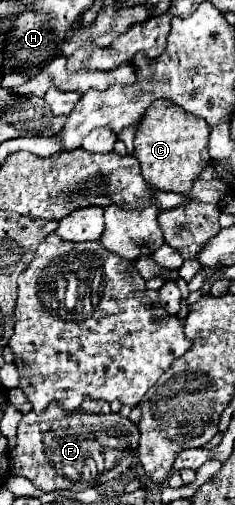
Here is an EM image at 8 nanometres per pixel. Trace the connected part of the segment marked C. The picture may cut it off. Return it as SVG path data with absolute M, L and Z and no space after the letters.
M155 100L147 114L137 124L135 134L135 158L141 164L143 178L155 188L175 194L189 194L195 178L205 170L207 162L211 162L207 154L207 138L209 124L193 114L187 114L183 108L177 108L173 102Z

